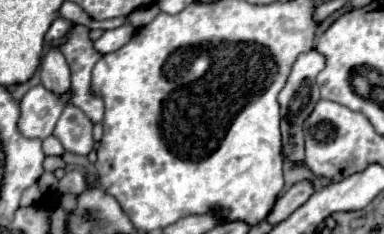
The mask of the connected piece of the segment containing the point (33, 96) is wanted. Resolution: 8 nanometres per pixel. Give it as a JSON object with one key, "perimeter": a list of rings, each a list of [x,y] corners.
{"perimeter":[[[42,84],[30,88],[26,96],[20,100],[18,132],[26,138],[48,138],[54,132],[54,126],[68,100],[70,94],[56,96]]]}

